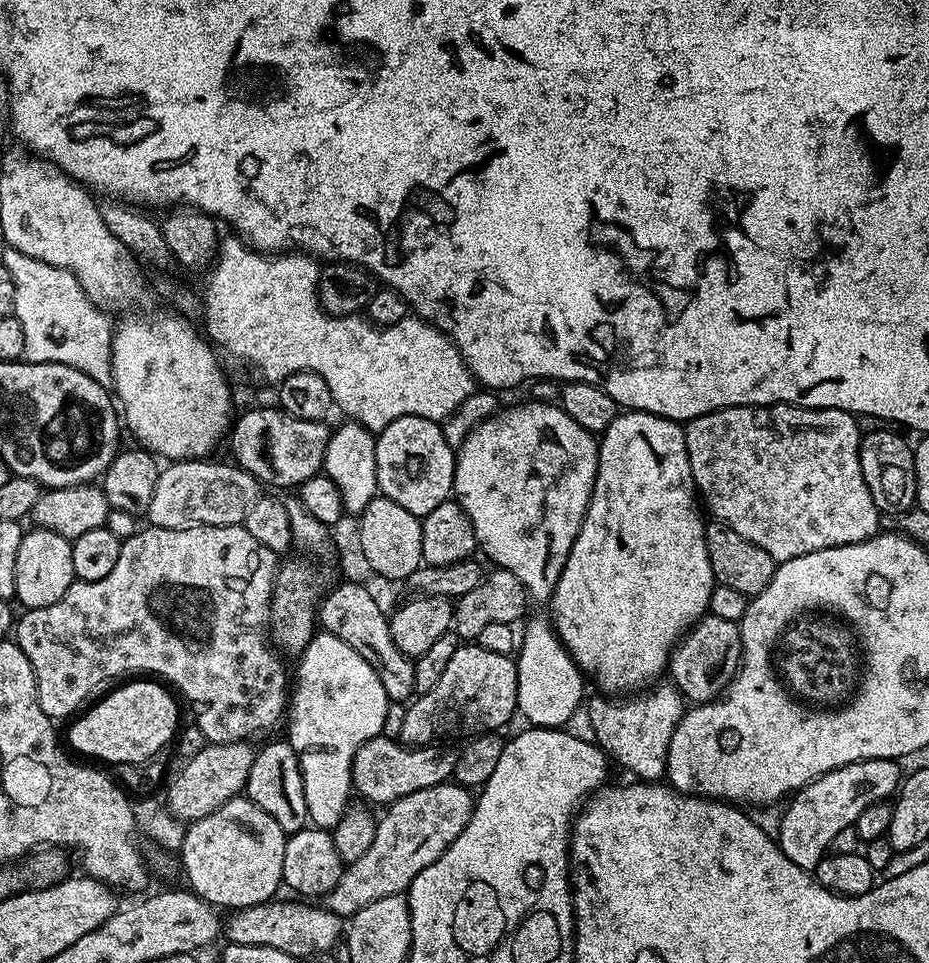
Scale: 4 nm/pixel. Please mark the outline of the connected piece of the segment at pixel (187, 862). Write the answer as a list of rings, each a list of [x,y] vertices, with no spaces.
[[[237,798],[228,800],[215,808],[210,814],[193,819],[193,824],[183,829],[178,845],[178,860],[182,865],[183,875],[188,875],[187,887],[195,892],[209,906],[217,904],[220,908],[235,910],[249,908],[255,904],[267,904],[282,888],[282,858],[286,834],[266,810],[259,808],[253,800]]]

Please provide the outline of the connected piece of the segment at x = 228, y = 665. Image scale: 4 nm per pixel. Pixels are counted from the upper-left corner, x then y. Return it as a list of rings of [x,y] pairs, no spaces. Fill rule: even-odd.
[[[194,524],[187,528],[144,526],[135,531],[131,537],[121,543],[118,562],[114,565],[114,570],[110,570],[110,574],[106,574],[106,578],[102,578],[98,582],[76,580],[70,586],[70,590],[66,590],[66,594],[62,594],[62,598],[58,598],[58,602],[54,602],[50,606],[27,609],[23,613],[25,616],[21,620],[19,617],[15,621],[14,640],[24,651],[26,658],[30,658],[30,666],[36,675],[38,702],[44,713],[52,717],[53,721],[60,722],[63,716],[71,717],[77,711],[75,708],[99,684],[104,684],[107,680],[114,679],[115,676],[124,676],[127,672],[136,672],[132,674],[151,674],[153,677],[163,678],[173,689],[180,688],[179,695],[181,697],[184,695],[192,703],[192,708],[196,711],[196,724],[200,727],[200,732],[205,736],[208,744],[232,744],[245,741],[259,728],[264,728],[271,720],[278,719],[280,711],[283,708],[285,711],[286,708],[284,668],[268,653],[267,646],[256,637],[256,632],[252,629],[252,619],[256,616],[256,607],[259,604],[267,605],[274,592],[272,568],[264,561],[264,556],[266,556],[266,552],[261,547],[257,533],[240,524],[223,524],[222,526]]]

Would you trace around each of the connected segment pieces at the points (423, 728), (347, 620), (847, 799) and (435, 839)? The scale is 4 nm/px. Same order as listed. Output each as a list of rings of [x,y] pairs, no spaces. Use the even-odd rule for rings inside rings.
[[[475,642],[461,643],[454,650],[454,658],[446,662],[442,678],[434,682],[430,691],[417,695],[407,705],[404,720],[400,723],[399,743],[404,746],[428,746],[435,736],[443,732],[448,736],[467,737],[469,734],[500,730],[496,728],[502,727],[511,718],[512,712],[514,716],[517,711],[517,690],[516,660],[511,655],[503,656],[494,650],[486,650]]]
[[[347,582],[340,584],[325,602],[323,599],[320,616],[323,631],[333,632],[338,638],[342,638],[342,642],[354,646],[354,650],[358,650],[358,654],[362,654],[366,662],[370,662],[372,669],[380,676],[389,701],[407,701],[416,687],[416,669],[413,661],[402,655],[398,646],[394,646],[389,617],[386,612],[384,616],[379,602],[372,597],[368,586]]]
[[[895,759],[859,760],[817,776],[799,789],[787,801],[788,809],[780,820],[778,843],[786,858],[790,858],[794,866],[815,870],[841,830],[853,827],[866,806],[887,801],[897,791],[902,771],[896,764],[899,763]]]
[[[459,782],[435,784],[422,790],[404,792],[401,800],[396,800],[388,808],[388,813],[379,817],[374,842],[362,858],[351,861],[340,875],[340,880],[327,896],[323,897],[323,907],[338,917],[350,918],[370,902],[378,898],[399,896],[407,893],[412,879],[426,866],[447,850],[462,834],[474,811],[474,796]]]

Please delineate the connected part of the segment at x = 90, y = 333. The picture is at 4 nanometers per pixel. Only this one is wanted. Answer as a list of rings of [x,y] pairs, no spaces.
[[[5,247],[3,251],[2,265],[13,276],[14,314],[22,322],[22,330],[26,334],[23,359],[29,364],[68,364],[71,368],[82,370],[90,378],[107,381],[110,376],[110,344],[106,332],[104,336],[96,321],[97,309],[88,300],[82,286],[76,281],[76,276],[64,268],[56,268],[53,264],[30,258],[17,248]]]

